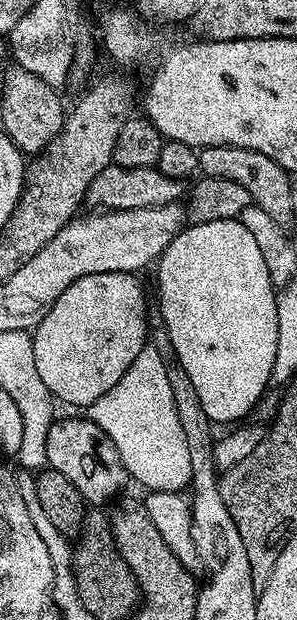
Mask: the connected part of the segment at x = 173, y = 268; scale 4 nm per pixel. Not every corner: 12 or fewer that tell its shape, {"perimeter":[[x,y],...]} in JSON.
{"perimeter":[[240,219],[156,262],[176,364],[213,423],[271,385],[277,294]]}

